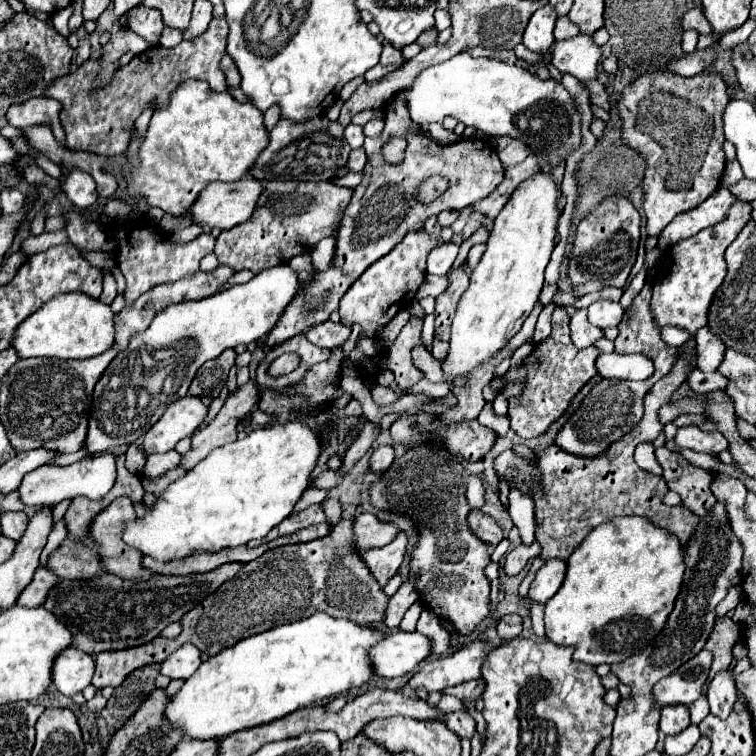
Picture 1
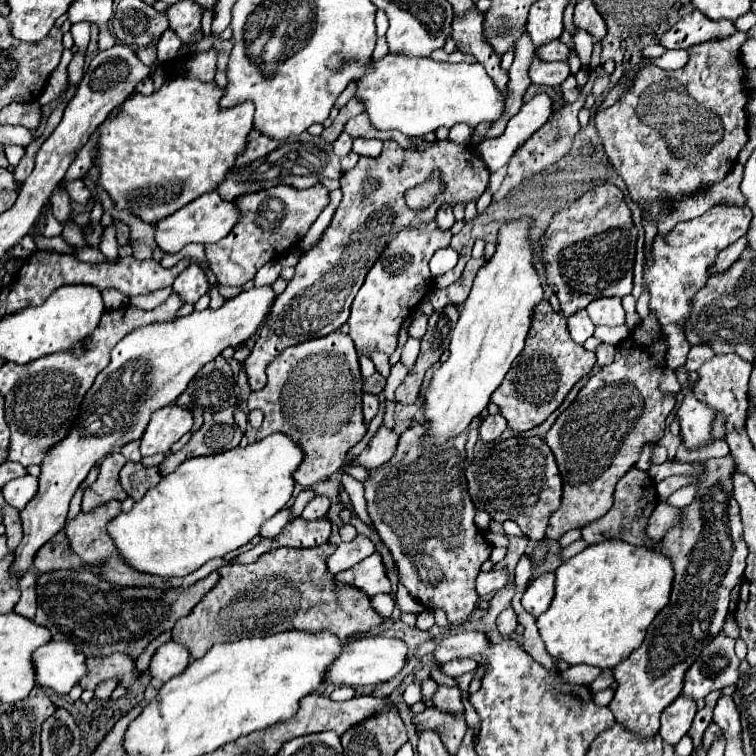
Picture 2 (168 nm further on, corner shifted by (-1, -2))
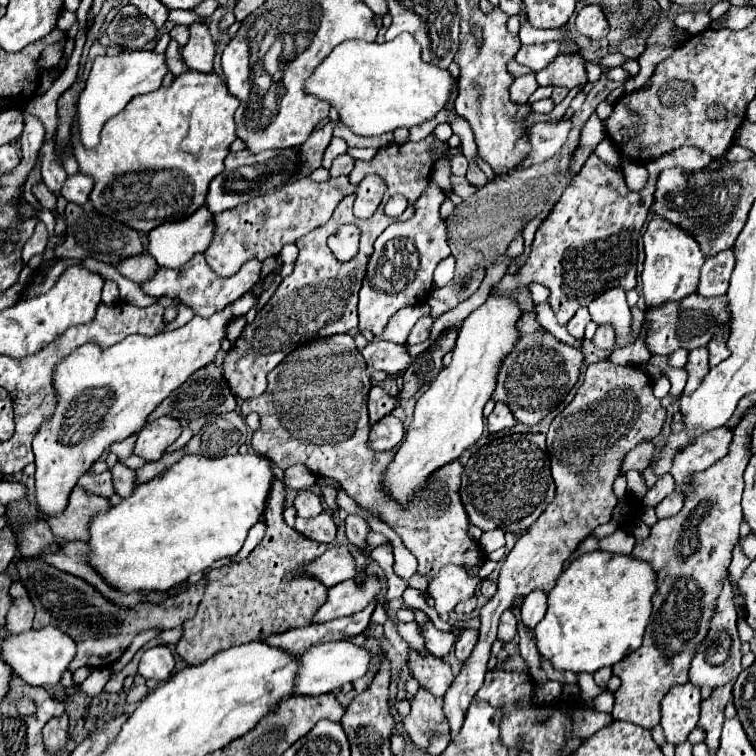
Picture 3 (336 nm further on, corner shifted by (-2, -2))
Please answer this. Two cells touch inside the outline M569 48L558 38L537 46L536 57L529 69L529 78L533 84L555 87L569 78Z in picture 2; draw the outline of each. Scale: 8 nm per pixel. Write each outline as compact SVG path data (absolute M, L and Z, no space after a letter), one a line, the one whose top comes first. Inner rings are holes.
M556 38L555 40L549 40L549 42L542 44L542 46L537 46L536 56L539 60L543 60L544 63L566 62L569 60L569 48Z
M534 57L529 69L529 78L533 84L555 87L569 78L571 72L568 62L555 61L544 63Z

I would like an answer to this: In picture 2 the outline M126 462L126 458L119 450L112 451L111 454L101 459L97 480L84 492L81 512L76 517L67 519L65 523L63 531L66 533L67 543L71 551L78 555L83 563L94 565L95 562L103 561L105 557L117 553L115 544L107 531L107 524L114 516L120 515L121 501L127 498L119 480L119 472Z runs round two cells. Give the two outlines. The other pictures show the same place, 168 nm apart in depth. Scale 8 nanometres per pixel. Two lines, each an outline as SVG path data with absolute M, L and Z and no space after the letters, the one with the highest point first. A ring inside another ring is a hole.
M119 450L112 451L101 459L97 480L84 492L81 503L82 513L90 512L93 508L106 504L110 500L124 501L127 498L119 480L119 472L126 462L126 458Z
M110 500L90 512L79 512L76 517L67 519L63 531L67 543L83 563L94 565L117 553L116 547L107 531L107 524L119 516L121 501Z

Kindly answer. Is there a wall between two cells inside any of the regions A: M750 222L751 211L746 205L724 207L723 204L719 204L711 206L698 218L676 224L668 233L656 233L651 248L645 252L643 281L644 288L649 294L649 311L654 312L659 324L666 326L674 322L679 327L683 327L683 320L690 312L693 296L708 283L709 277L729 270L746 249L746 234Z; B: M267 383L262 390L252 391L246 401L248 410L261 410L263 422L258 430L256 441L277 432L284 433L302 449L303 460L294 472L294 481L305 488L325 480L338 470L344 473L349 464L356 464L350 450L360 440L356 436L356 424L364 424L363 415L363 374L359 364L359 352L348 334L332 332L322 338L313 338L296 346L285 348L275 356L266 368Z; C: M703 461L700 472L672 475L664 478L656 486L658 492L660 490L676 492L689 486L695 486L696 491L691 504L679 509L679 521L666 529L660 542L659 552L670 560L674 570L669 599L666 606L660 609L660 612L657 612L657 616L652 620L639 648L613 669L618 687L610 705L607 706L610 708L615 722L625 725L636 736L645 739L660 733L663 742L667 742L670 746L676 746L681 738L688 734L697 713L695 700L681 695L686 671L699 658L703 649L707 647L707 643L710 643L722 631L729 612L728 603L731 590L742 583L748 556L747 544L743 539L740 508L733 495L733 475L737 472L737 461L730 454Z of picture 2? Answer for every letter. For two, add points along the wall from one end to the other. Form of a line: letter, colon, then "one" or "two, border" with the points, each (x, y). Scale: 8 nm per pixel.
A: two, border (745, 234), (732, 241), (717, 255), (708, 267), (709, 276)
B: one
C: two, border (680, 695), (661, 712), (659, 732)

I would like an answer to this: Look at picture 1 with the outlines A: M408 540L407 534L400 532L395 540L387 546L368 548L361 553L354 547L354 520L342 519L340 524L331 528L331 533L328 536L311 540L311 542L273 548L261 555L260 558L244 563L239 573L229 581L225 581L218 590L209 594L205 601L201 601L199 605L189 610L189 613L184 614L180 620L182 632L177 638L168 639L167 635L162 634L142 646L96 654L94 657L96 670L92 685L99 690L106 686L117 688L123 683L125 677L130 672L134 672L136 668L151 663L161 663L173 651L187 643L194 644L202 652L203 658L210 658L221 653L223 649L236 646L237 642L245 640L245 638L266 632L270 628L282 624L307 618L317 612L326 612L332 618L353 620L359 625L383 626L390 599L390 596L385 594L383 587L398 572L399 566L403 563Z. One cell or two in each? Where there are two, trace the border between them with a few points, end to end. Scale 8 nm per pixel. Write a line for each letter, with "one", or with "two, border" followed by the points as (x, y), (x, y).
A: two, border (362, 553), (362, 560), (382, 587)

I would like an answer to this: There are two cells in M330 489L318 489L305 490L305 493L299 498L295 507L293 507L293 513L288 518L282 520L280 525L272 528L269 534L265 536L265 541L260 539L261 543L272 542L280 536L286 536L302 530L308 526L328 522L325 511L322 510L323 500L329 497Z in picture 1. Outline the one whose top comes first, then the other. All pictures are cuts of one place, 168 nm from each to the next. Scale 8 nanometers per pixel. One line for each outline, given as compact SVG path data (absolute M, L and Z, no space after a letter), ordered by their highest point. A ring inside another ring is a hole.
M318 489L305 490L305 493L299 498L295 507L293 507L293 513L305 509L305 507L311 506L313 504L322 504L323 500L329 497L330 489Z
M320 503L313 504L305 507L305 509L301 511L297 511L297 513L290 514L288 518L280 522L280 525L275 526L275 528L272 528L273 530L269 531L269 534L265 536L265 541L260 539L260 542L272 542L272 540L276 540L276 538L280 538L280 536L293 534L293 532L297 532L297 530L302 530L308 526L324 522L328 521L325 511L322 510L322 505Z

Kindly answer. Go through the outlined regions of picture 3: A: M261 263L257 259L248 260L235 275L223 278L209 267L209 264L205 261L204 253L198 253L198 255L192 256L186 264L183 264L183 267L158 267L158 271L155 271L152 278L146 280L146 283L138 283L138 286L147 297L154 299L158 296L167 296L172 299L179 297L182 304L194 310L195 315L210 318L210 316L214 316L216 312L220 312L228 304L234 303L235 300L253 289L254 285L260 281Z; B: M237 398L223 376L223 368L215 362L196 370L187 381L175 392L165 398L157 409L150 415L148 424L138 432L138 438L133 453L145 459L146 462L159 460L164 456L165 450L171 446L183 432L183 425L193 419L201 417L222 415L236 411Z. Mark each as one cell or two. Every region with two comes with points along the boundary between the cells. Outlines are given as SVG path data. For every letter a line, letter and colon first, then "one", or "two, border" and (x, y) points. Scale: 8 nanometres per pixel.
A: one
B: two, border (148, 421), (160, 415), (171, 415), (179, 419), (183, 424)

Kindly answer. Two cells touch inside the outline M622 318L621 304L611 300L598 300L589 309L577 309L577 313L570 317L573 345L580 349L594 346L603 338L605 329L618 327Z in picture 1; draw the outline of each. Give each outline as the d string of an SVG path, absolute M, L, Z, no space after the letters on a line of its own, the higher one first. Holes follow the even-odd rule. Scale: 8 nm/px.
M598 300L588 309L589 323L604 331L618 327L622 318L624 318L624 310L621 304L611 300Z
M586 308L577 309L577 313L570 317L570 331L573 345L580 349L594 346L604 335L604 330L589 323Z

